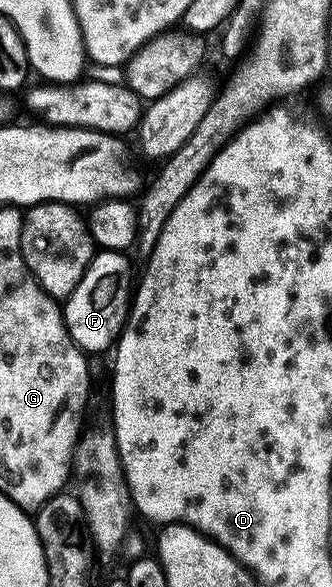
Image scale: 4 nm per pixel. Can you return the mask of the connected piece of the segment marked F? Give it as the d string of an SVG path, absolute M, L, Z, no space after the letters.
M97 250L92 264L86 269L82 281L63 300L64 323L80 350L85 353L104 353L120 338L125 323L128 322L130 304L134 298L134 275L128 264L127 254L119 251Z

